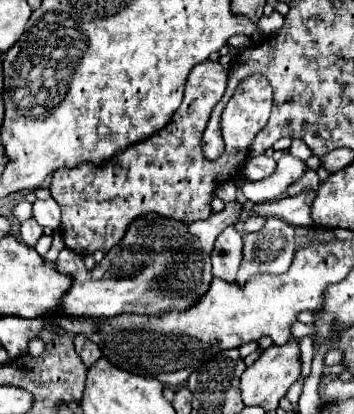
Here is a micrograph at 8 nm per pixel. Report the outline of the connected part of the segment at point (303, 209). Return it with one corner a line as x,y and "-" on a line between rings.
304,189
302,193
298,193
294,197
282,197
280,201
268,201
262,205
254,205
252,213
262,215
262,217
284,219
284,221
292,223
294,227
314,229
316,223
310,217
314,195
316,195
316,189

